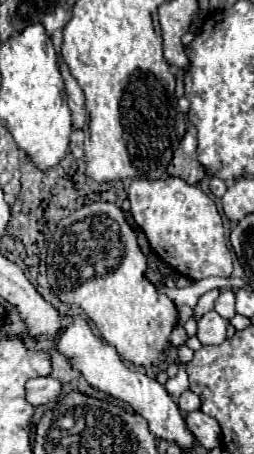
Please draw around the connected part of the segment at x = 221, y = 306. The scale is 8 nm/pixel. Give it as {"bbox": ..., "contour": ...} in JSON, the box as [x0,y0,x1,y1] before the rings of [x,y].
{"bbox":[215,290,235,320],"contour":[[[233,290],[221,292],[221,296],[215,300],[215,312],[225,320],[231,320],[235,316],[235,292]]]}

